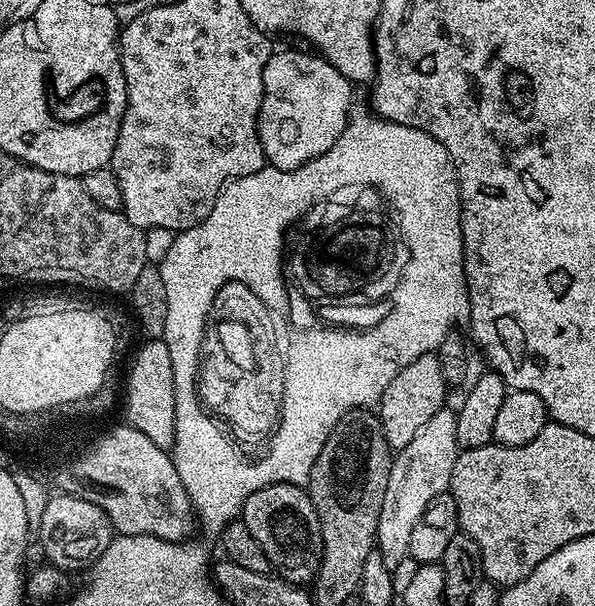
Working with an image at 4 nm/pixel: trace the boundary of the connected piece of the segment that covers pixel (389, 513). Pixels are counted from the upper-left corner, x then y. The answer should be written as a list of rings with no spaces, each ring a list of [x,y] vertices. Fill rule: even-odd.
[[[445,406],[414,434],[414,439],[395,453],[390,482],[386,482],[386,498],[382,498],[382,514],[376,531],[376,548],[380,553],[382,562],[392,569],[406,558],[410,550],[410,537],[414,535],[414,526],[418,526],[418,518],[430,506],[438,494],[448,492],[454,462],[458,455],[456,446],[456,412]]]

